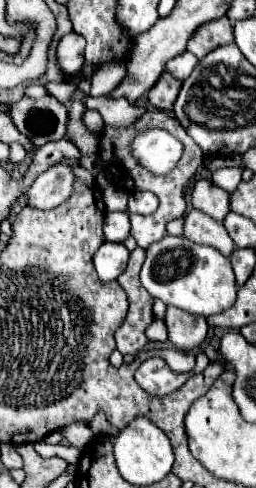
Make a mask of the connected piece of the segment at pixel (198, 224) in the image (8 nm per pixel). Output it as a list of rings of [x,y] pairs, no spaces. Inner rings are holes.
[[[190,210],[184,214],[184,236],[190,242],[216,248],[224,256],[230,256],[234,250],[234,242],[230,242],[230,236],[226,234],[226,228],[222,226],[222,222],[198,210]]]

